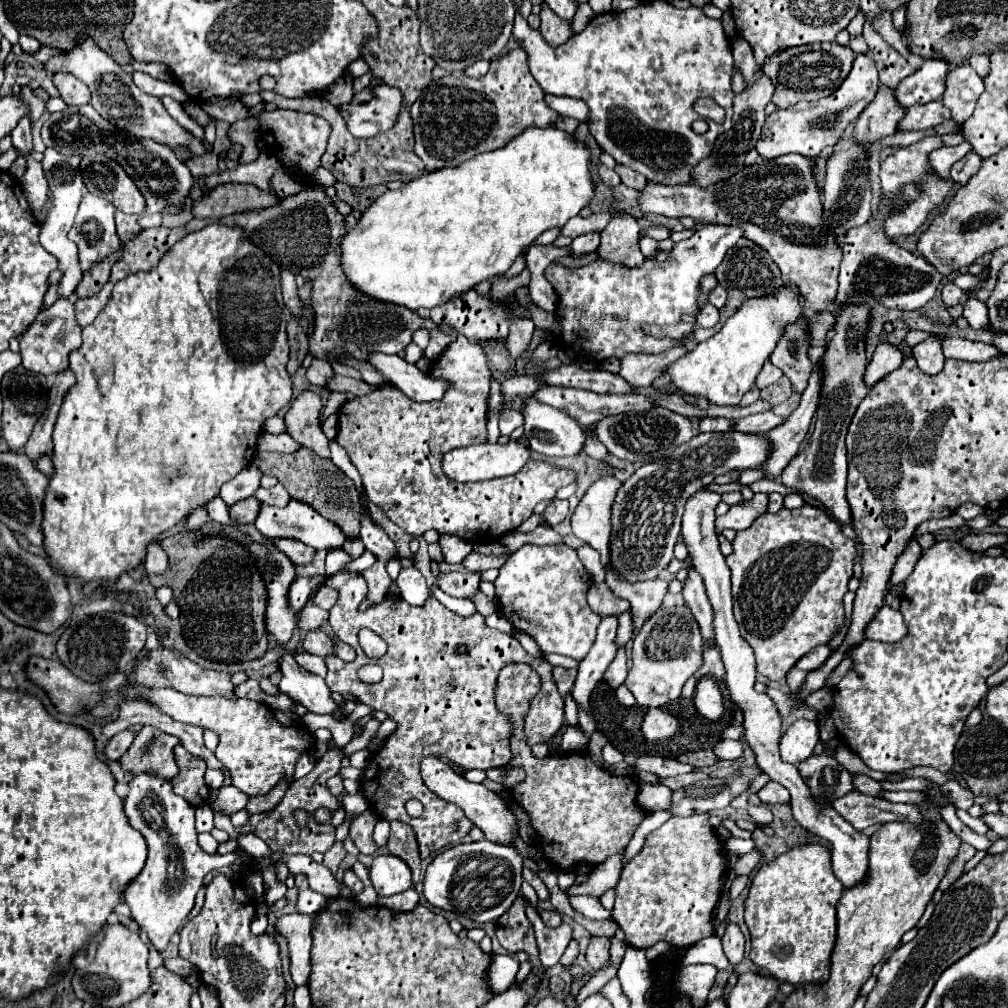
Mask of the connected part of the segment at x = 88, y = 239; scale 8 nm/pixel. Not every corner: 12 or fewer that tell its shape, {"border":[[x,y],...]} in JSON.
{"border":[[86,194],[70,240],[80,266],[122,248],[114,204]]}

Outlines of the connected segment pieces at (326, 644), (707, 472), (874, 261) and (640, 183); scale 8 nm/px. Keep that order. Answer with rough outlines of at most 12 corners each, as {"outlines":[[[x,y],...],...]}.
{"outlines":[[[322,628],[306,632],[302,648],[326,658],[334,640]],[[706,432],[640,466],[612,504],[612,566],[672,560],[686,500],[760,468],[766,436]],[[884,208],[842,242],[838,308],[916,310],[944,276],[892,244]],[[616,166],[628,188],[644,190],[648,180],[628,166]]]}

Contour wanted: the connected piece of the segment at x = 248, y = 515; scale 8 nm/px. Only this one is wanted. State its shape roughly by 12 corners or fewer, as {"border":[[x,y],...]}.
{"border":[[246,498],[228,508],[230,518],[240,524],[256,520],[260,502]]}

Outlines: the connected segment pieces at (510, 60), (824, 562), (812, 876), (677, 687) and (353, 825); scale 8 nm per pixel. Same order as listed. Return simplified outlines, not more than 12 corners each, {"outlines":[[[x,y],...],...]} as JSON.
{"outlines":[[[524,48],[412,104],[428,172],[502,148],[558,114]],[[822,508],[738,532],[734,618],[776,682],[842,626],[858,548]],[[830,848],[762,864],[744,914],[750,958],[826,982],[844,886]],[[688,606],[656,610],[634,636],[626,686],[640,706],[680,698],[702,666]],[[374,814],[350,820],[350,838],[360,854],[378,850],[372,840]]]}

